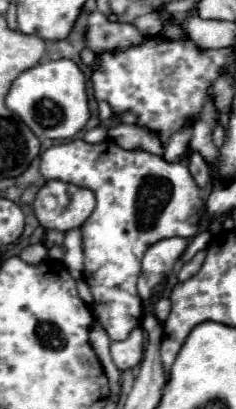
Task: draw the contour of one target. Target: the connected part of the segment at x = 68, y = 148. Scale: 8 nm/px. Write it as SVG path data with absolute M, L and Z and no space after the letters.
M81 138L71 142L55 144L41 154L41 176L45 180L63 180L77 186L87 186L97 196L97 206L81 226L83 230L83 252L85 252L85 282L93 294L93 312L101 326L107 330L111 340L123 340L133 328L141 326L143 306L137 294L137 278L141 274L141 258L145 250L157 240L181 236L193 238L199 226L199 212L203 208L201 190L189 174L187 160L169 164L161 156L147 154L143 150L123 150L113 140L101 144L87 144Z

